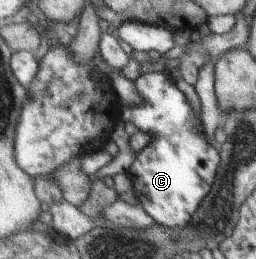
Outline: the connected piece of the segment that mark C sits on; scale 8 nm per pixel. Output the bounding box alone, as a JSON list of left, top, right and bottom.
[118,72,219,228]

